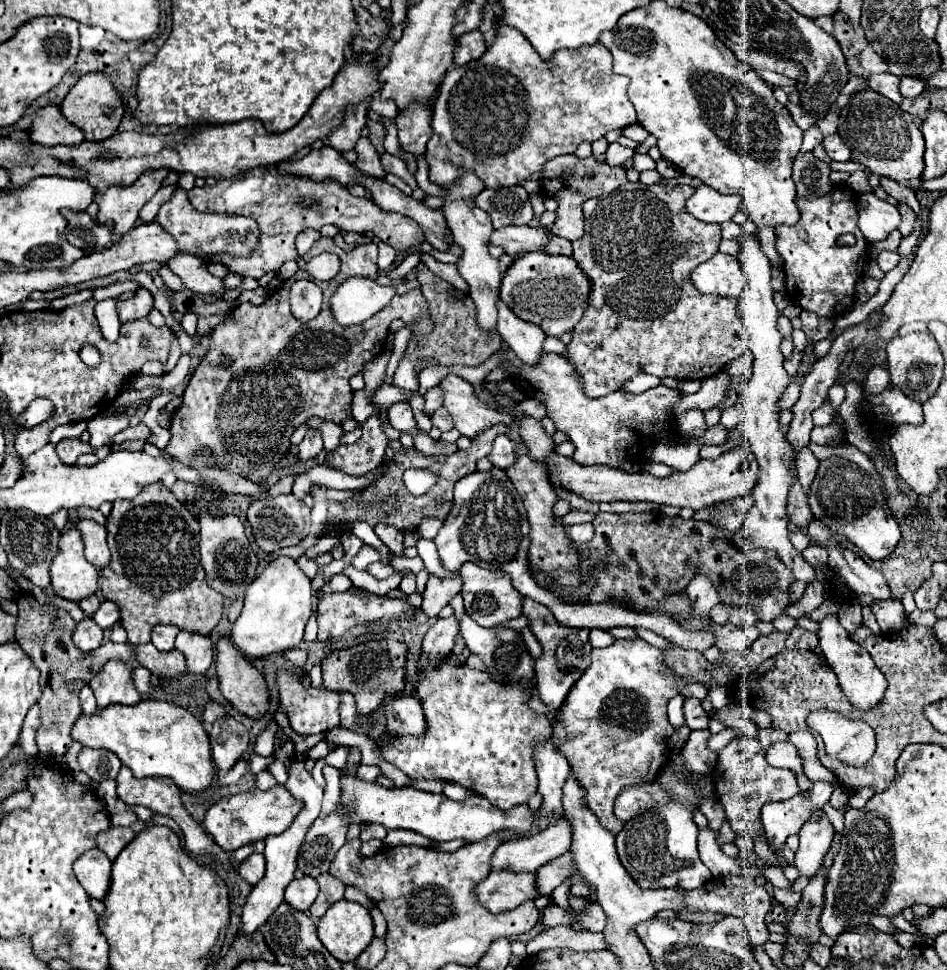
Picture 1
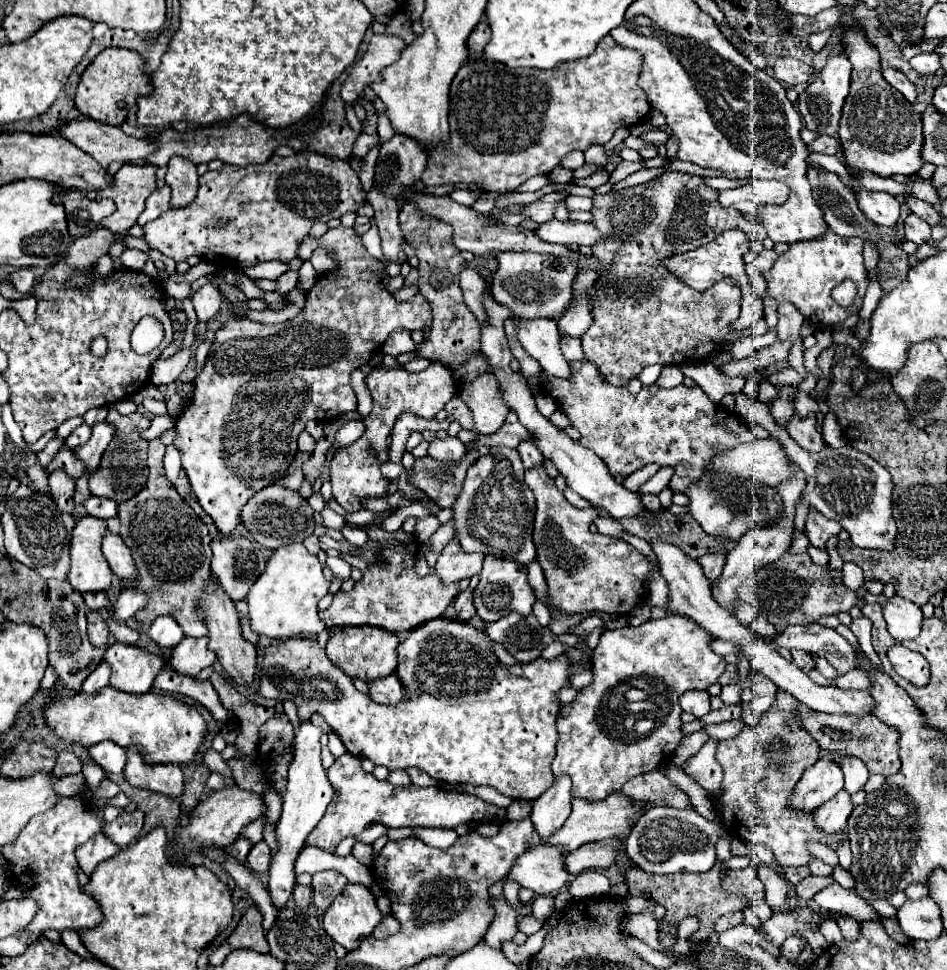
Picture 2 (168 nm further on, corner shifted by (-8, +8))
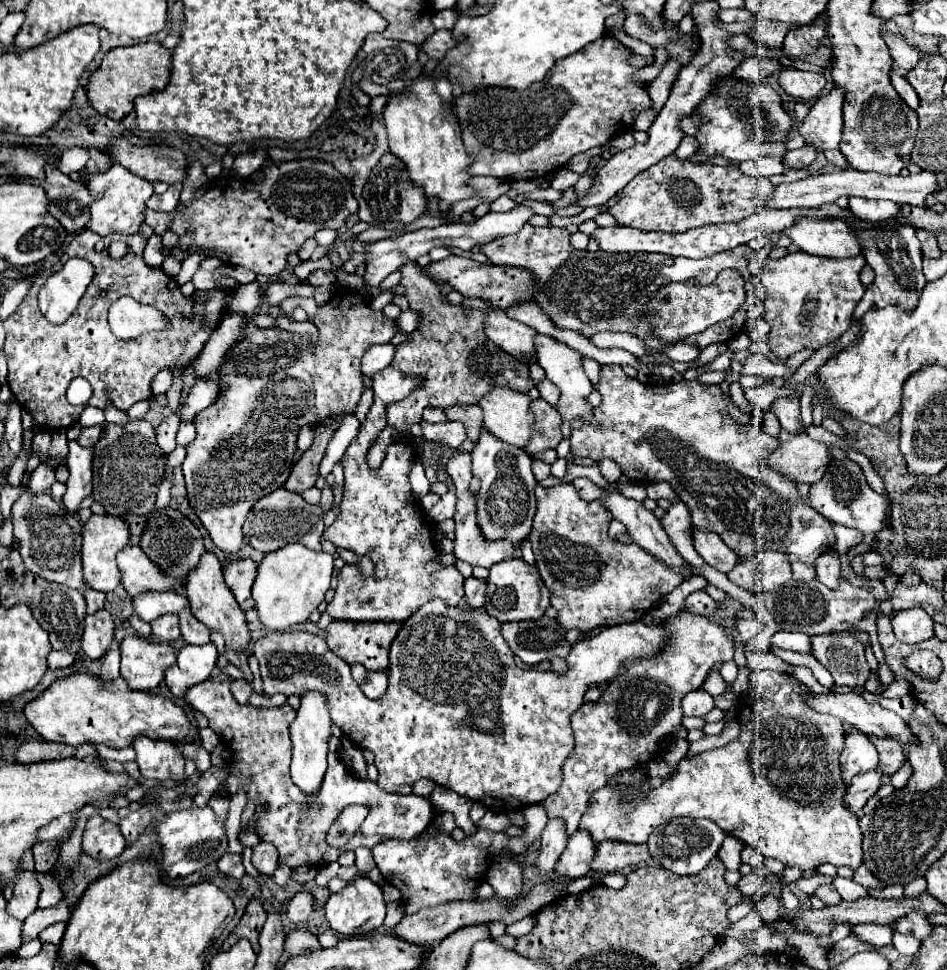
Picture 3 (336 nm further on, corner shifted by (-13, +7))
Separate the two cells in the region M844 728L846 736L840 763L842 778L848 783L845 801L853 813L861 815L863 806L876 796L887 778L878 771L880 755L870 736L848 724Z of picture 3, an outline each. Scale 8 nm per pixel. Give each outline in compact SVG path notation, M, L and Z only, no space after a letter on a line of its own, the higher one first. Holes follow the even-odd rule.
M846 724L844 748L840 755L842 778L851 784L855 775L878 768L880 755L870 736L858 731L856 727Z
M878 768L855 775L851 784L848 784L848 792L846 792L845 797L846 806L853 813L861 815L863 806L871 797L876 796L879 788L886 782L887 778L883 776L881 771L878 771Z

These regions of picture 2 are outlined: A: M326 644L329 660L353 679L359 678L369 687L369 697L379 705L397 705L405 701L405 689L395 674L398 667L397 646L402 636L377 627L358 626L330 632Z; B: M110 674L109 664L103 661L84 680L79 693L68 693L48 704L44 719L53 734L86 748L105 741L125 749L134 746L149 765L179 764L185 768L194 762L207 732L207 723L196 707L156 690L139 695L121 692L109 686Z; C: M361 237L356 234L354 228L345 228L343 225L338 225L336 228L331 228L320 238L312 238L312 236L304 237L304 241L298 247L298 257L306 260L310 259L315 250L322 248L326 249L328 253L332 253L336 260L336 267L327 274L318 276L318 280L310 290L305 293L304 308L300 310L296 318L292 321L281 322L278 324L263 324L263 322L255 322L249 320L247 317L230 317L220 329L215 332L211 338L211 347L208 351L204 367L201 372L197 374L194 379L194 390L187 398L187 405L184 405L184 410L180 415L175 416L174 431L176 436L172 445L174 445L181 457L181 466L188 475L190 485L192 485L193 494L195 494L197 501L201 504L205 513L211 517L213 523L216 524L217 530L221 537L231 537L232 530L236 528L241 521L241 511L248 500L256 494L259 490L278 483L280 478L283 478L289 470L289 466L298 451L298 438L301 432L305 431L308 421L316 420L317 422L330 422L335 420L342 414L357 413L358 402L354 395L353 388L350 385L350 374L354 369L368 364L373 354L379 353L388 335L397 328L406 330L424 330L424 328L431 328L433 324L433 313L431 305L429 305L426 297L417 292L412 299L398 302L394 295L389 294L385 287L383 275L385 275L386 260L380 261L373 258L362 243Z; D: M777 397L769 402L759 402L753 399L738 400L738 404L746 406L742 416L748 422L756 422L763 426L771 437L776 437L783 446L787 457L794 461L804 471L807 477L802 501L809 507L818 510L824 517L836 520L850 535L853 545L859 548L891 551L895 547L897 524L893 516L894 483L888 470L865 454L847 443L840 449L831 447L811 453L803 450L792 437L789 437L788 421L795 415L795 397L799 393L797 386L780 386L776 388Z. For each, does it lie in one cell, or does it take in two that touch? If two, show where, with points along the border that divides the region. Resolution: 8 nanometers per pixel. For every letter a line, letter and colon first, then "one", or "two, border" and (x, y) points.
A: two, border (394, 673), (379, 677), (374, 681), (370, 681), (367, 685)
B: two, border (108, 685), (95, 693), (81, 691)
C: one
D: two, border (767, 403), (771, 418), (786, 430)

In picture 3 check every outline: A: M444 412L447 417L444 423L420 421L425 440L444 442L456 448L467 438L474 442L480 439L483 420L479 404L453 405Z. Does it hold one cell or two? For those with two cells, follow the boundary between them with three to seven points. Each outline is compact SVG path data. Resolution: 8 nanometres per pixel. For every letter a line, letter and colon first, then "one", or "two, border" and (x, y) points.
A: two, border (447, 420), (459, 421), (464, 426), (468, 437)

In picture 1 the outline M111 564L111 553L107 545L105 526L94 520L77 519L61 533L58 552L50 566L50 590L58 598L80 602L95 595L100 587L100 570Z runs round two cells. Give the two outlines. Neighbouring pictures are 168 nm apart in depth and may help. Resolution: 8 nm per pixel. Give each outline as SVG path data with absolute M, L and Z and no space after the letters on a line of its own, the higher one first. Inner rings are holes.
M77 519L73 526L82 533L85 545L85 557L95 568L101 570L111 564L111 553L107 545L105 526L94 520Z
M73 525L68 526L61 533L58 552L52 559L49 572L51 576L50 590L55 596L64 600L80 602L84 598L95 595L100 587L100 570L86 559L82 533Z

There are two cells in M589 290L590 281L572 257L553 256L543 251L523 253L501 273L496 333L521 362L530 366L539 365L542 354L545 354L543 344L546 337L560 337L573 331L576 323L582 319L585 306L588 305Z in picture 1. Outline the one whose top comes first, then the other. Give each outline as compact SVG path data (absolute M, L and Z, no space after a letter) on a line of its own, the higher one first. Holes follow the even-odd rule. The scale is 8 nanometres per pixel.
M543 251L523 253L512 261L510 266L501 273L499 301L504 302L515 316L525 322L537 324L547 337L560 337L564 333L573 331L576 323L582 319L585 306L588 305L590 281L580 270L577 262L568 256L553 256Z
M502 301L497 302L497 310L496 333L521 362L530 366L539 365L542 354L545 354L543 344L547 334L544 330L541 330L537 324L525 322L515 316Z

